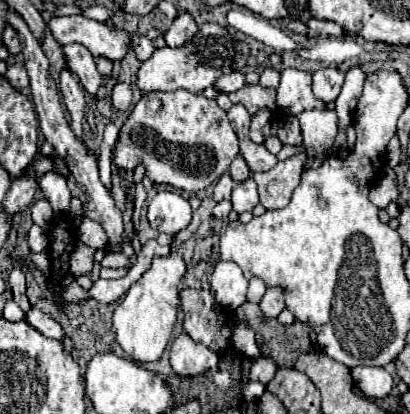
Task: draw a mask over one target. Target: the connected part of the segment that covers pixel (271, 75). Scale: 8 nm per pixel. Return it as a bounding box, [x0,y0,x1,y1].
[261,69,281,87]

